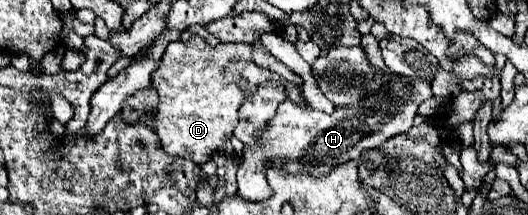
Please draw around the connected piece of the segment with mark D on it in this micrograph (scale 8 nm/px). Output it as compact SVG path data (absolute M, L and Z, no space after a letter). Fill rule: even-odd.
M191 37L189 41L169 43L157 71L151 75L155 81L161 105L155 115L155 131L165 153L173 157L189 157L195 163L205 163L211 159L211 153L225 151L225 143L233 137L237 125L237 111L245 101L247 93L255 93L259 85L277 81L285 87L287 99L305 103L301 85L289 83L283 77L255 65L253 45L245 43L220 43L209 47L201 37ZM239 81L247 81L247 91L239 87Z

